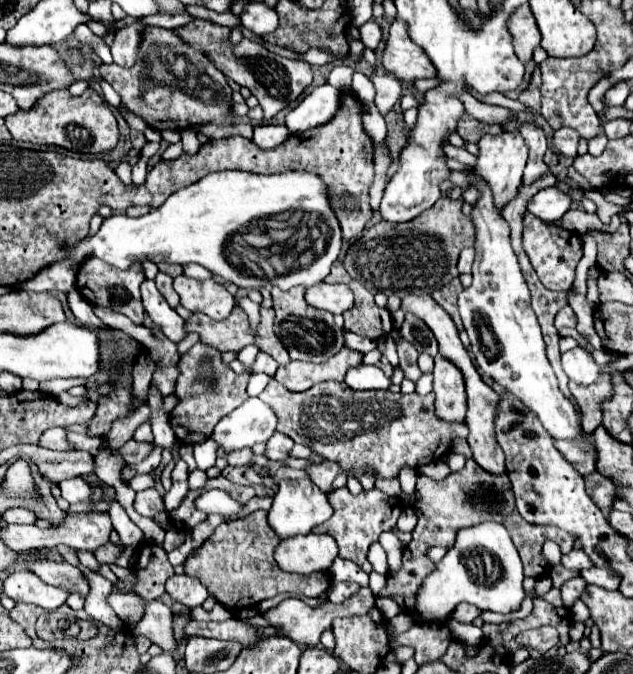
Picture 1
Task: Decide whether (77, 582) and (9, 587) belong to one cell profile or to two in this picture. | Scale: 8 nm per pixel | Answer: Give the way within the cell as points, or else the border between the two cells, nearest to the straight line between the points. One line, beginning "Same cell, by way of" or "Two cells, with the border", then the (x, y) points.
Two cells, with the border (29, 569), (30, 572), (36, 574), (46, 584), (63, 588), (71, 593)

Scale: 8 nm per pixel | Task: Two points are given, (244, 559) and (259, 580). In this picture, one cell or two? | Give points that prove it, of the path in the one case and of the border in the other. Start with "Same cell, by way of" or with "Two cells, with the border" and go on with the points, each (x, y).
Same cell, by way of (252, 568)

